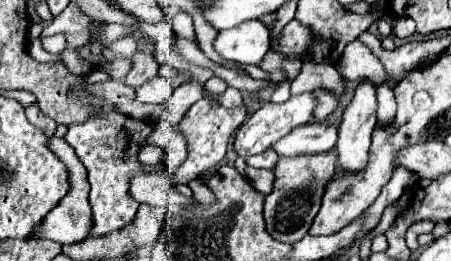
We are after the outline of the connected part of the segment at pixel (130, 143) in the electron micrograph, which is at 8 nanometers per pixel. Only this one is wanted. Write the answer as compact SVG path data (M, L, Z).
M101 102L101 106L105 106L103 114L95 112L83 124L69 124L69 130L65 134L67 144L75 150L79 160L85 166L89 166L89 184L91 184L89 202L91 202L91 210L93 210L91 236L105 236L113 230L121 230L121 228L133 224L133 220L137 216L139 202L129 192L131 180L139 174L149 174L159 168L169 170L167 164L145 166L137 158L143 148L143 142L147 140L147 136L155 128L153 122L127 116L117 106L113 106L109 102Z

